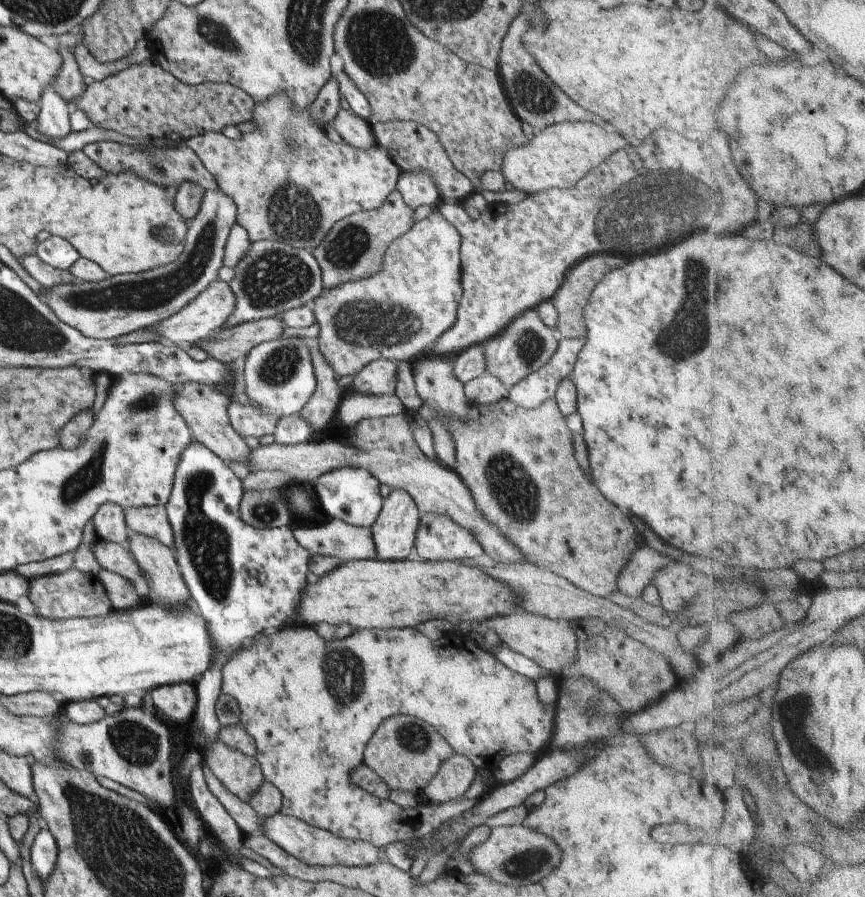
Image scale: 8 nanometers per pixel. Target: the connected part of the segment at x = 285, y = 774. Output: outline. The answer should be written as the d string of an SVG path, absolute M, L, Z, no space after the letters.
M293 624L292 626L284 628L284 630L278 630L274 634L258 634L258 638L247 638L242 642L242 646L230 657L230 660L222 666L222 692L234 696L236 702L240 702L238 704L241 713L239 725L244 730L248 730L248 734L252 734L256 738L254 742L258 746L256 748L258 754L256 754L255 759L260 763L264 778L282 792L284 798L282 798L280 810L286 816L303 820L312 826L327 830L340 838L351 841L363 840L370 842L370 844L374 844L376 848L382 850L388 844L392 844L392 842L409 841L414 838L428 836L442 822L455 818L476 805L479 797L472 793L468 799L459 800L458 798L456 800L448 800L448 802L440 802L440 804L428 802L428 804L421 805L416 803L411 810L409 809L408 813L391 800L370 794L352 782L350 774L352 774L354 768L358 768L362 764L362 752L364 752L368 740L378 730L380 722L384 718L388 718L388 716L410 714L410 716L418 716L418 718L426 720L428 724L432 724L448 740L448 744L458 754L470 754L470 756L478 758L478 760L473 762L478 766L492 767L496 764L496 756L500 756L500 760L502 760L504 756L516 754L516 752L532 752L534 755L534 752L540 750L545 744L552 742L552 734L554 734L554 728L556 728L556 703L550 702L548 706L540 704L537 686L533 680L504 666L502 662L496 660L494 656L488 654L488 652L480 647L476 641L472 641L472 644L474 644L474 656L472 656L472 650L466 648L470 639L464 634L457 633L454 636L455 633L452 632L450 636L446 636L446 640L430 640L430 638L426 638L424 634L420 634L414 628L404 628L404 630L360 630L360 632L352 634L352 636L332 642L332 640L324 640L313 627L308 627L306 624Z

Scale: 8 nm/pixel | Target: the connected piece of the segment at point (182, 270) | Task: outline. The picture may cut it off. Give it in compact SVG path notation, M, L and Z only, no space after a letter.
M206 190L200 210L187 230L186 248L174 262L143 273L111 275L100 282L76 279L70 284L49 286L44 288L41 300L60 322L95 339L114 339L152 326L178 314L202 294L202 290L219 280L218 271L224 266L226 242L235 223L236 205L232 198L215 190Z

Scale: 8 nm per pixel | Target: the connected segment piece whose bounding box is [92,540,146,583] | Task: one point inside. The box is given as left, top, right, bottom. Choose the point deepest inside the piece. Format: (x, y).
(115, 557)

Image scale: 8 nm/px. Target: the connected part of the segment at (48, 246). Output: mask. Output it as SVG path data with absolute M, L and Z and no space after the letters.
M51 236L39 242L36 255L42 262L46 262L58 270L69 270L70 267L82 260L78 250L60 236Z

